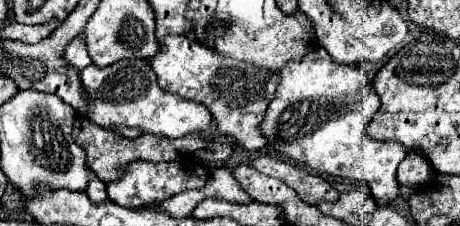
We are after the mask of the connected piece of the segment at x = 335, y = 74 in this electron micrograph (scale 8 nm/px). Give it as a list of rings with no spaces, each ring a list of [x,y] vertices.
[[[318,47],[304,55],[302,61],[290,61],[278,71],[280,83],[276,87],[276,97],[266,109],[266,115],[260,123],[260,133],[268,139],[268,145],[274,145],[274,151],[290,157],[298,165],[306,165],[312,171],[328,173],[334,177],[358,179],[370,185],[370,191],[378,205],[386,205],[398,195],[396,169],[406,157],[406,147],[394,141],[372,141],[366,133],[366,125],[380,107],[380,99],[374,87],[366,81],[364,73],[356,65],[338,65],[330,55]]]

